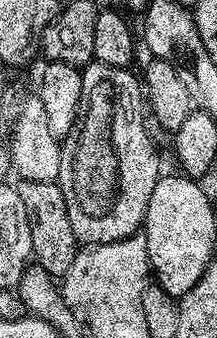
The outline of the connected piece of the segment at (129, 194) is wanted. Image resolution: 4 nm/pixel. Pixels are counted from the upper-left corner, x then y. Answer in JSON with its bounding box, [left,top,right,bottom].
[56,61,162,246]

